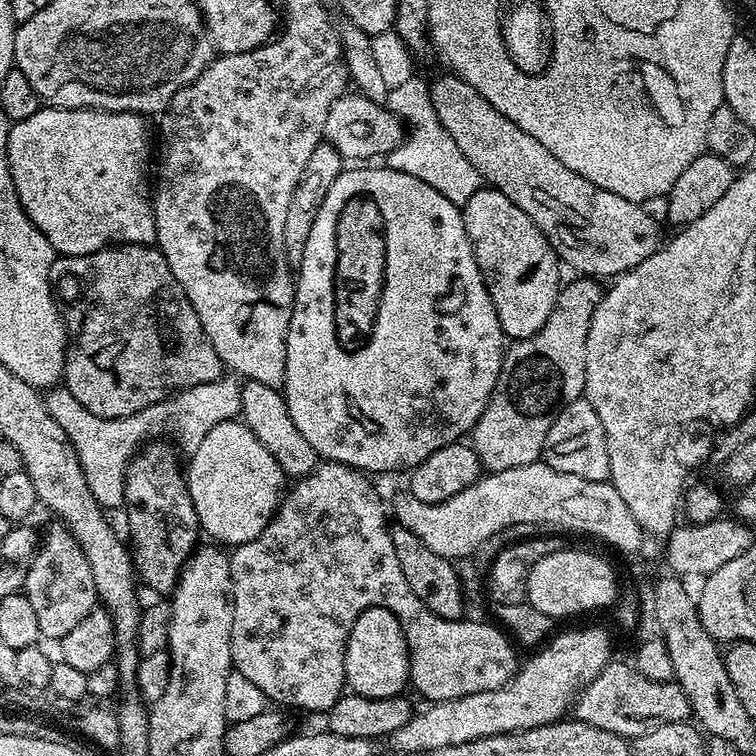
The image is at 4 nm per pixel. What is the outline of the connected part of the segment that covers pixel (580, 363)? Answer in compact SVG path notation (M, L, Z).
M578 278L573 284L565 283L556 295L554 310L546 318L546 326L530 338L509 343L504 353L504 361L498 374L498 382L488 399L488 405L482 410L478 422L470 433L472 449L478 454L481 469L489 473L510 470L518 466L537 463L543 457L546 434L554 426L554 418L570 402L584 396L586 382L586 338L590 334L590 324L594 312L600 305L602 288L595 284L595 279Z

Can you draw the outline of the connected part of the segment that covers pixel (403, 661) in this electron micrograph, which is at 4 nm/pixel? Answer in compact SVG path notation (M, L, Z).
M367 608L354 622L344 655L344 678L357 696L390 698L401 695L409 683L408 644L400 629L400 619L385 608Z

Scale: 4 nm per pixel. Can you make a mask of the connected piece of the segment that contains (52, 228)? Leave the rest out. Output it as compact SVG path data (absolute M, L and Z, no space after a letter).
M51 106L41 107L40 111L30 114L30 118L15 121L8 129L8 170L12 176L12 185L18 198L22 210L30 218L30 222L38 229L40 233L50 242L50 246L61 256L85 256L91 252L98 251L99 248L106 248L118 244L150 244L155 245L156 242L156 220L152 216L152 202L150 199L150 168L148 172L148 128L144 125L145 117L134 112L101 112L95 108L54 108Z

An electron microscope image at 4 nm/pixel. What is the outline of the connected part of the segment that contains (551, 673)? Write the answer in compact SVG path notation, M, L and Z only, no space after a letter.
M576 628L573 632L553 635L539 649L537 656L523 661L512 683L498 690L470 694L454 700L436 702L429 712L417 711L394 734L400 752L431 754L442 746L458 746L483 736L516 732L516 720L540 720L554 724L569 711L578 693L610 663L612 640L604 628Z

